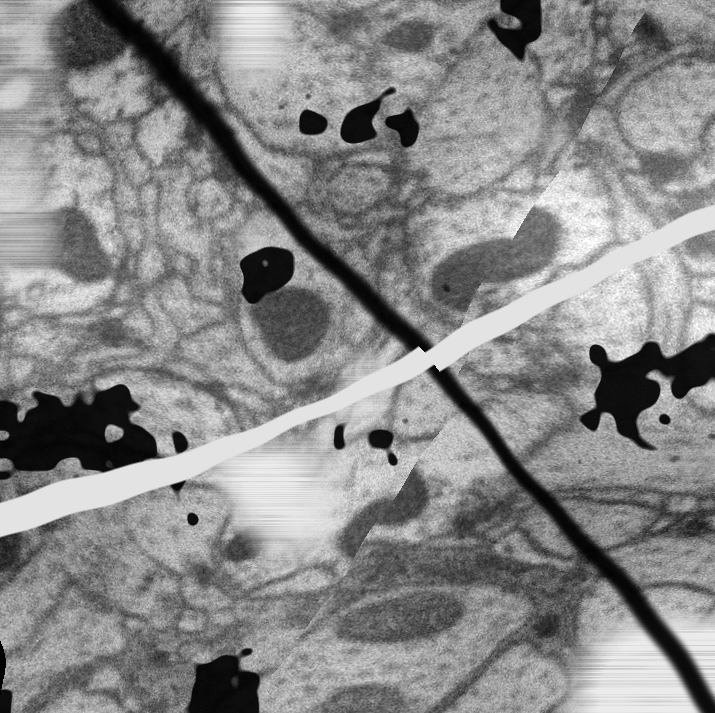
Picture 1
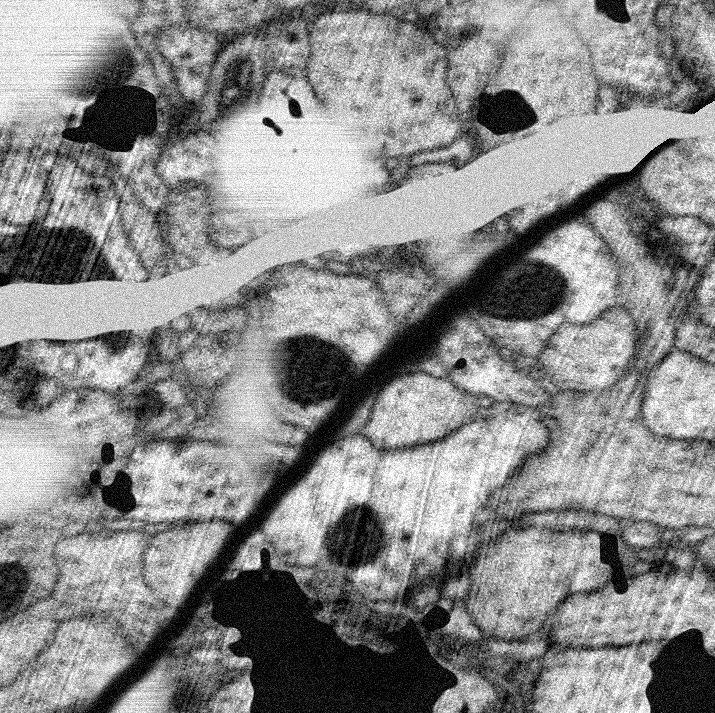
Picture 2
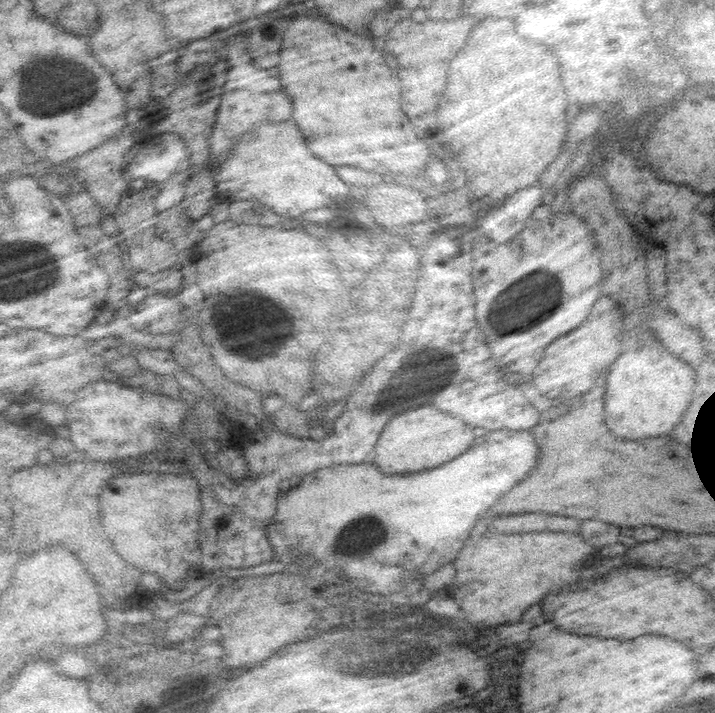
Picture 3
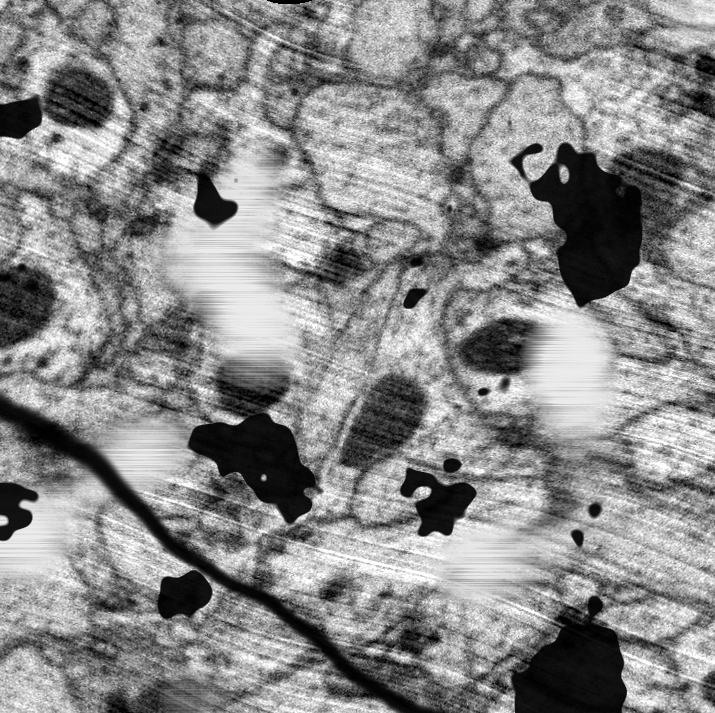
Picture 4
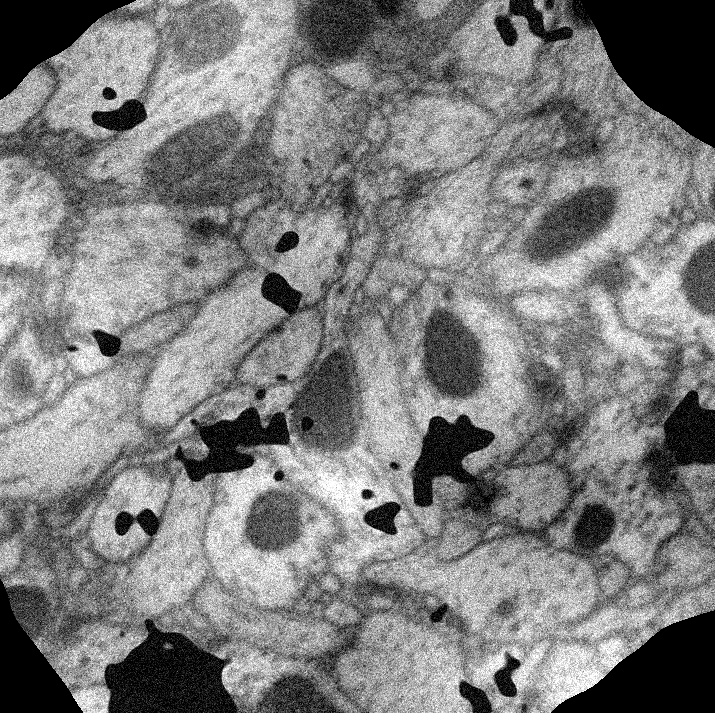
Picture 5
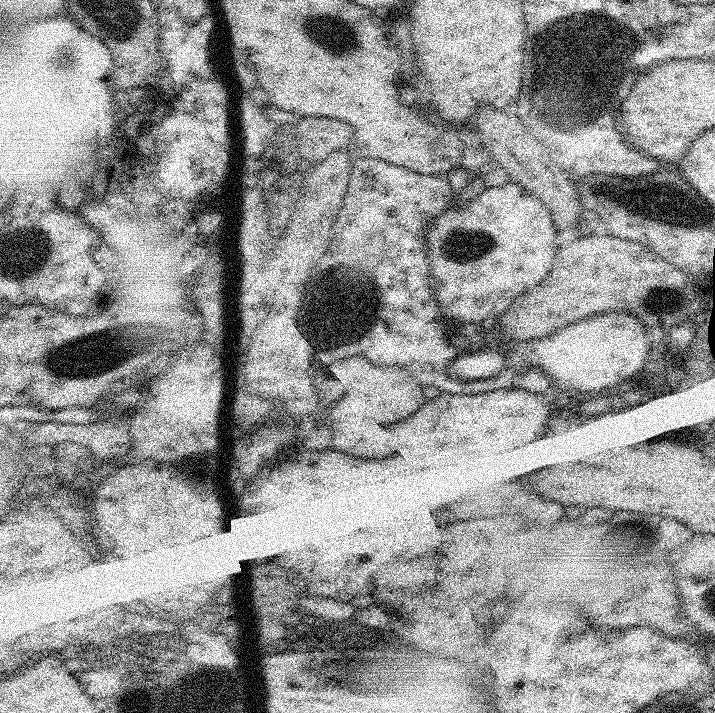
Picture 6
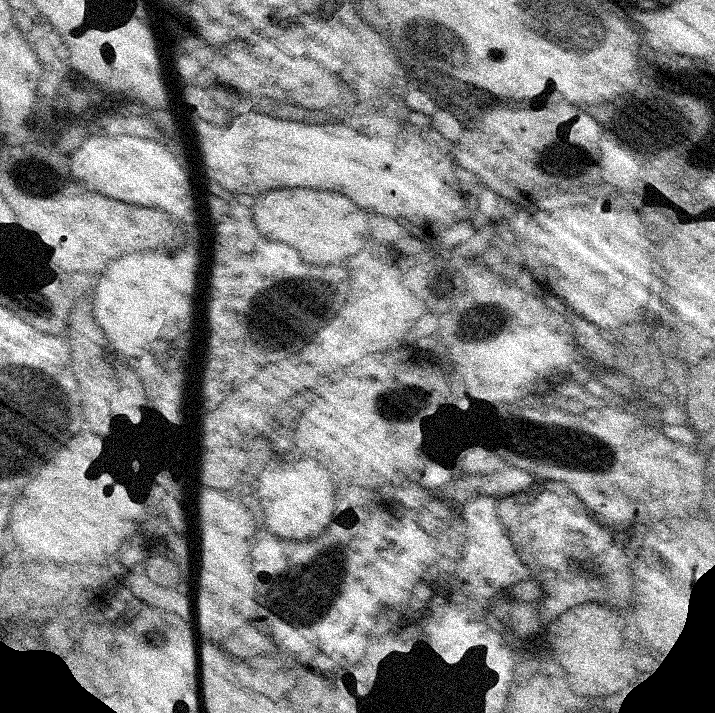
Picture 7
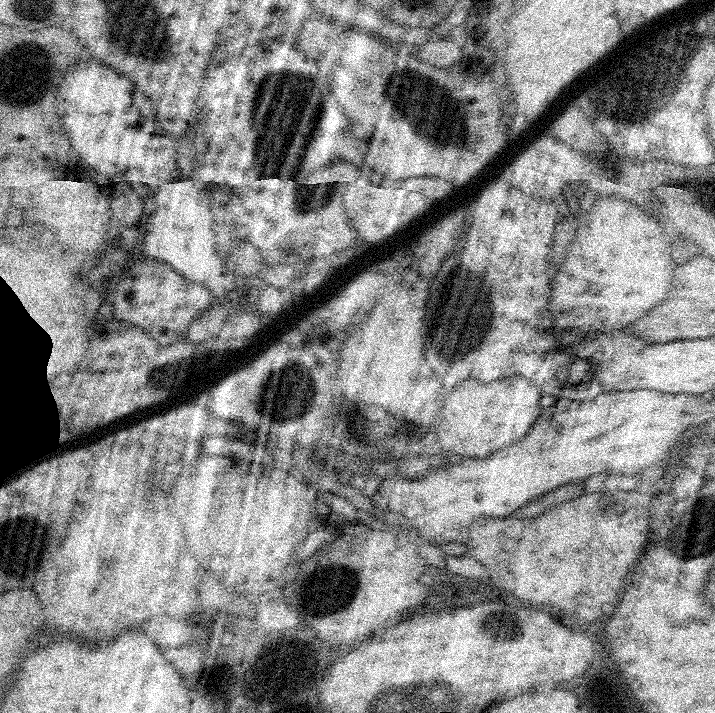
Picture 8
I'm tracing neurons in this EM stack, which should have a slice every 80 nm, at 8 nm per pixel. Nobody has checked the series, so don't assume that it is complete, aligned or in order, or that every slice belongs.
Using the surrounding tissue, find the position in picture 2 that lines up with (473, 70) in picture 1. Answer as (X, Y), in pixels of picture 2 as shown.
(521, 58)

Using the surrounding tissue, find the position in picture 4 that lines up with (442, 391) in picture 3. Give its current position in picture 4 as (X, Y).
(408, 435)

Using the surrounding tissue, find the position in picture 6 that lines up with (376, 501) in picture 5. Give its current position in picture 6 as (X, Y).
(358, 213)

